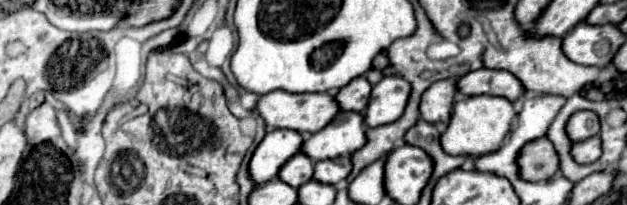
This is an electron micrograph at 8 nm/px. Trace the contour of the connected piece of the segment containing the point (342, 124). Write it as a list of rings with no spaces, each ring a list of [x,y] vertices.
[[[340,112],[340,116],[336,116],[336,120],[324,126],[320,132],[306,134],[300,152],[304,152],[314,162],[350,156],[364,146],[364,130],[364,116],[360,112]]]

